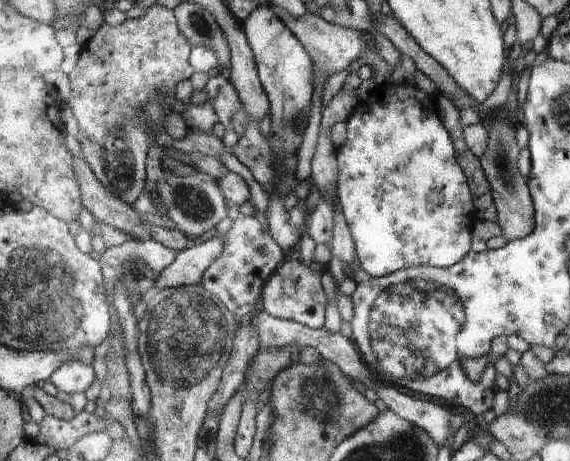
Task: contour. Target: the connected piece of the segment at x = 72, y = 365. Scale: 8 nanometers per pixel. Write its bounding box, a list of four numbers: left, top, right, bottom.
[51,361,97,395]

